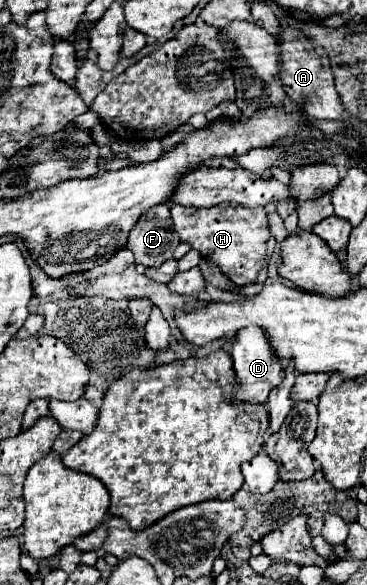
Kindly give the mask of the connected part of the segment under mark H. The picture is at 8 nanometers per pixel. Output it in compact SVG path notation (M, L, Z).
M171 203L169 209L181 243L189 243L191 249L197 249L201 257L213 261L237 285L247 285L257 279L267 253L265 243L269 239L265 209L245 209L237 203L223 203L209 209Z

